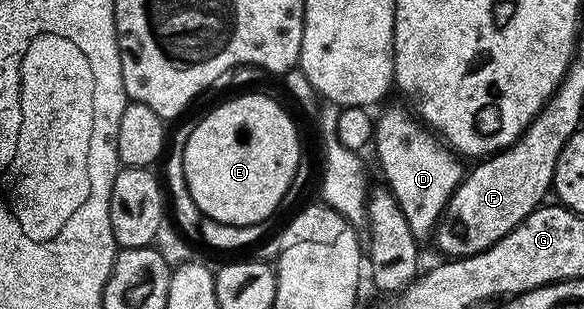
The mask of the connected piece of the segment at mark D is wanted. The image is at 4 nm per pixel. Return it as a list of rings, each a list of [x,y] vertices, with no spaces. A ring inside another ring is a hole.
[[[388,108],[374,120],[374,149],[384,171],[383,183],[400,205],[410,230],[417,238],[431,237],[444,207],[466,175],[461,157],[441,137],[425,126],[411,111]]]

